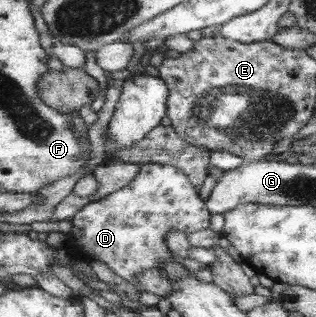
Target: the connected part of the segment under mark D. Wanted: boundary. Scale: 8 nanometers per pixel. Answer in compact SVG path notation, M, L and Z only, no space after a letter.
M161 163L141 165L139 174L125 188L99 201L91 201L72 217L73 227L68 233L68 239L75 237L73 246L65 246L69 250L82 250L81 256L86 261L101 261L119 277L134 285L136 290L145 292L146 288L138 281L139 275L145 271L159 269L161 264L174 262L172 250L167 244L167 237L173 231L195 233L209 229L211 212L207 210L205 200L201 200L192 180L176 166L163 166Z

